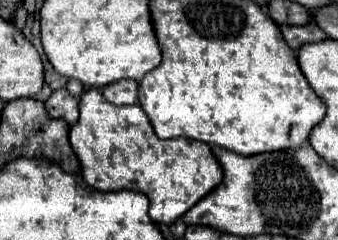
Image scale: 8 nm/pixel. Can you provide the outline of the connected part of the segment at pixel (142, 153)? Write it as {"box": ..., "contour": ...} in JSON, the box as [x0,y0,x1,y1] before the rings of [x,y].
{"box":[69,89,223,223],"contour":[[[91,89],[81,95],[79,103],[81,117],[79,121],[71,127],[69,131],[69,141],[75,151],[75,155],[81,161],[81,175],[83,179],[99,189],[99,191],[121,191],[121,189],[131,189],[145,193],[149,197],[149,217],[155,223],[173,223],[177,217],[181,217],[185,211],[189,211],[199,199],[209,195],[217,183],[223,179],[221,165],[217,163],[215,155],[211,153],[211,147],[193,141],[193,139],[169,139],[163,141],[153,133],[153,127],[141,109],[141,105],[113,105],[109,103],[101,91]]]}

